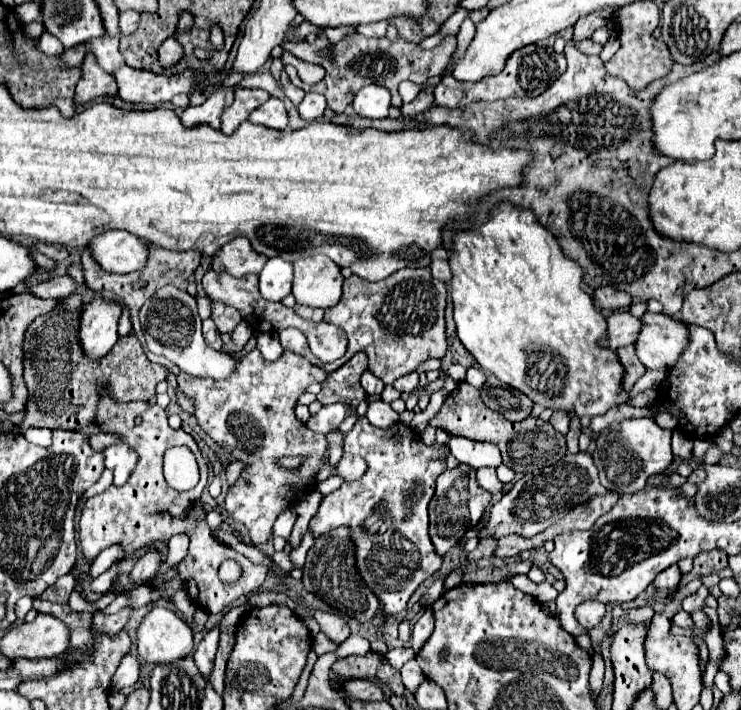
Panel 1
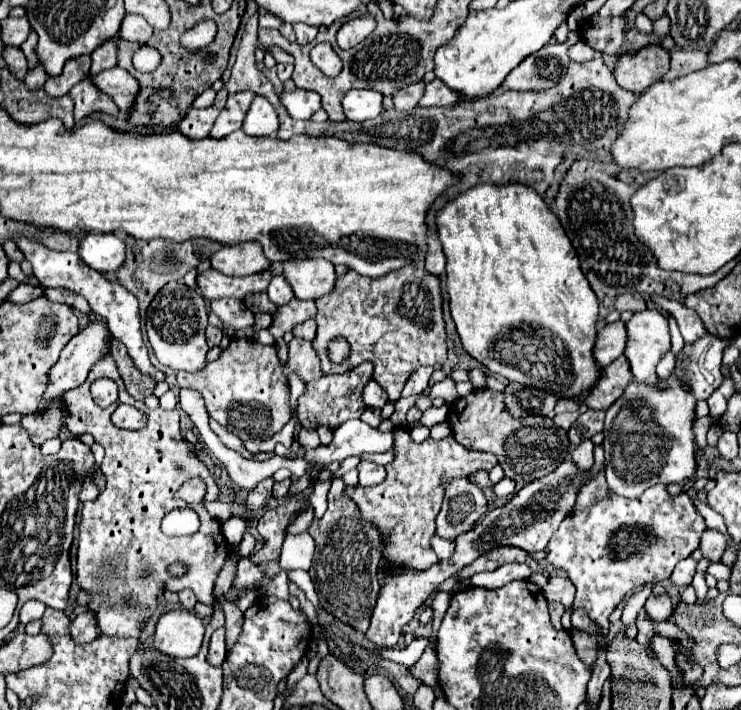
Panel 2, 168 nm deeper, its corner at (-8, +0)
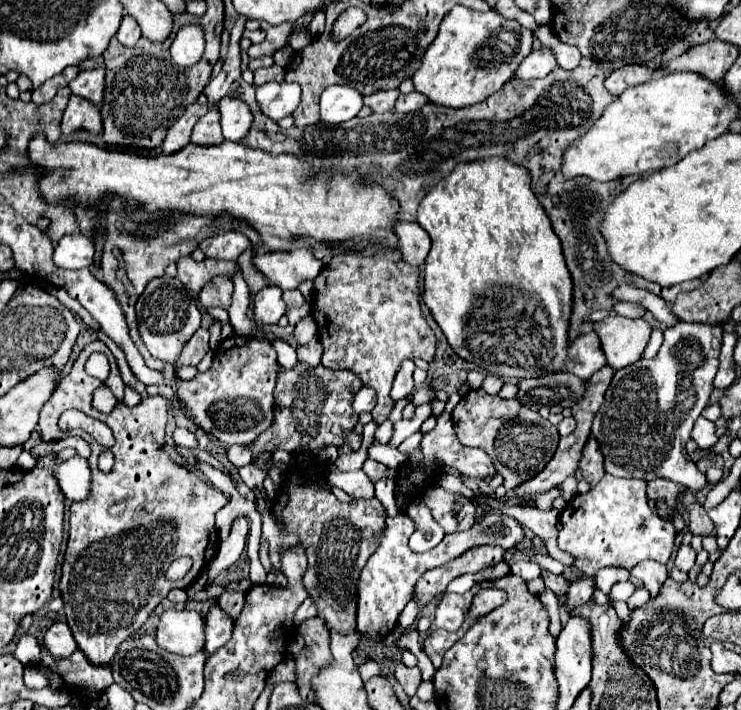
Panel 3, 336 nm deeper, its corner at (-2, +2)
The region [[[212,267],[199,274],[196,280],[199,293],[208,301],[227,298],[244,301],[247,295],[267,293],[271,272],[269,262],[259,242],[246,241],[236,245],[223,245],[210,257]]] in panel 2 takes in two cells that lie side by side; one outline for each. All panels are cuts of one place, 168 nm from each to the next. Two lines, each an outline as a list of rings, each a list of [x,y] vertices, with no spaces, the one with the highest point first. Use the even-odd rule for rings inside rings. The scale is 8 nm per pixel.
[[[259,242],[223,245],[210,257],[212,268],[229,276],[243,277],[268,271],[271,265]]]
[[[209,268],[196,280],[199,293],[208,301],[227,298],[244,301],[247,295],[267,293],[271,272],[258,272],[250,276],[235,277]]]

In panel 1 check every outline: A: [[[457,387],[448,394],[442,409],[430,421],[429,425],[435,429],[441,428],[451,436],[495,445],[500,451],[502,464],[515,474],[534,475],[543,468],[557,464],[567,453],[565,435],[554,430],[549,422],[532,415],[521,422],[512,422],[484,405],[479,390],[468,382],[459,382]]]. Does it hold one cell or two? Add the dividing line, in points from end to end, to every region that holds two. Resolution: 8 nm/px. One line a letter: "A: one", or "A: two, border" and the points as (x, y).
A: one

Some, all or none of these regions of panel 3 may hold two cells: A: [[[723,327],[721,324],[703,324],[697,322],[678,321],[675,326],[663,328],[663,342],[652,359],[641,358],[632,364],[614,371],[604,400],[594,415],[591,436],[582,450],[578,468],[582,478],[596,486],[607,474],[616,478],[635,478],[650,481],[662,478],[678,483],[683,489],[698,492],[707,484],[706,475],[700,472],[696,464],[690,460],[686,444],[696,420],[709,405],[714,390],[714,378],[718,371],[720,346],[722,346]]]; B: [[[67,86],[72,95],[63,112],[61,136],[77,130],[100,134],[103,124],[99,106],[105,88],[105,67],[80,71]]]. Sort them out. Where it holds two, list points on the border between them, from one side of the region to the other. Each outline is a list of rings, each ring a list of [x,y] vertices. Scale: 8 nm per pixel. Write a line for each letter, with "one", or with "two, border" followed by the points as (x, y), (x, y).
A: two, border (592, 434), (598, 444), (606, 472)
B: two, border (72, 95), (84, 97), (98, 107)

